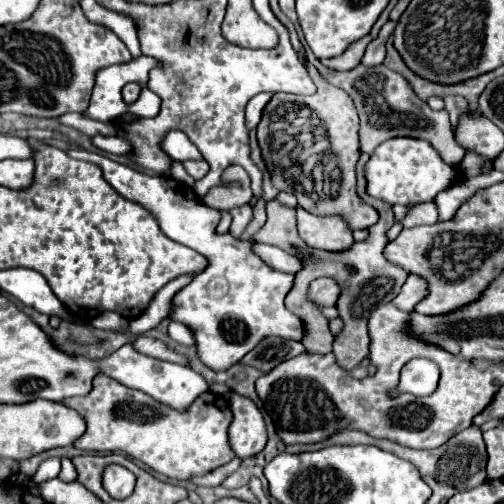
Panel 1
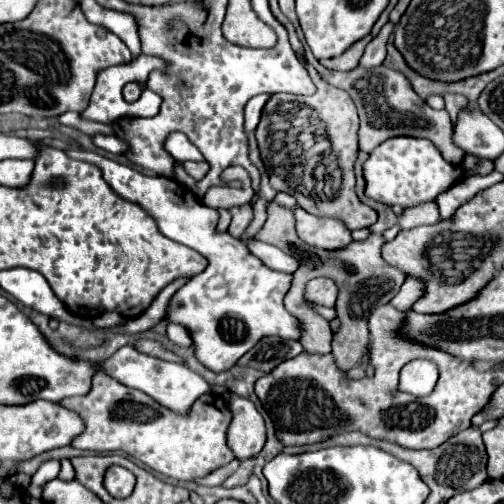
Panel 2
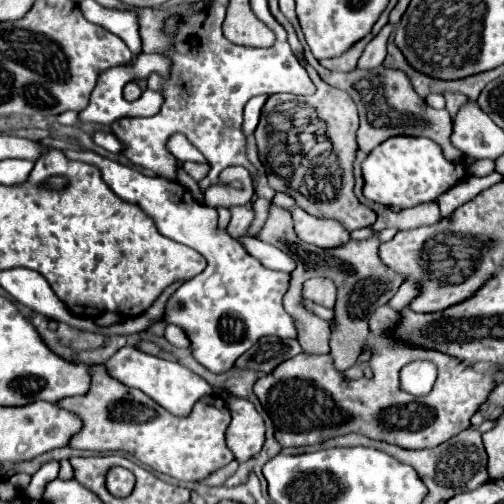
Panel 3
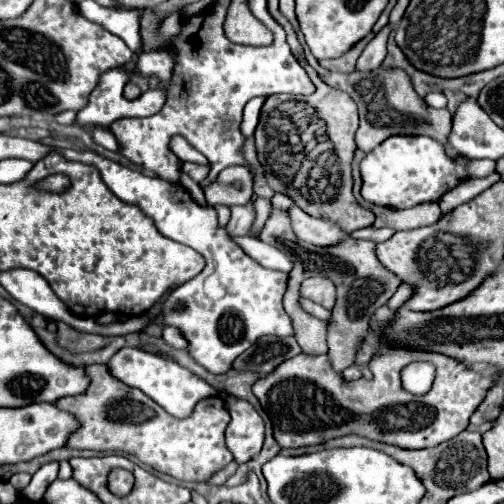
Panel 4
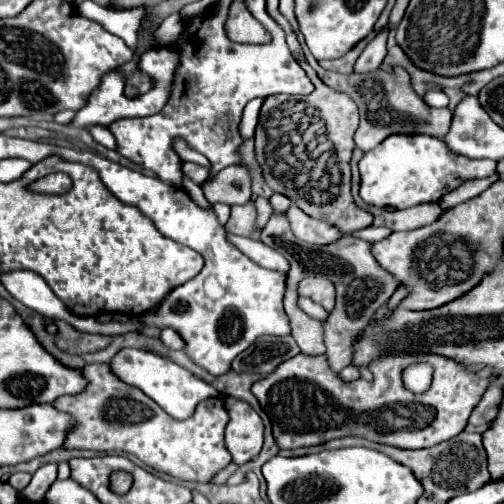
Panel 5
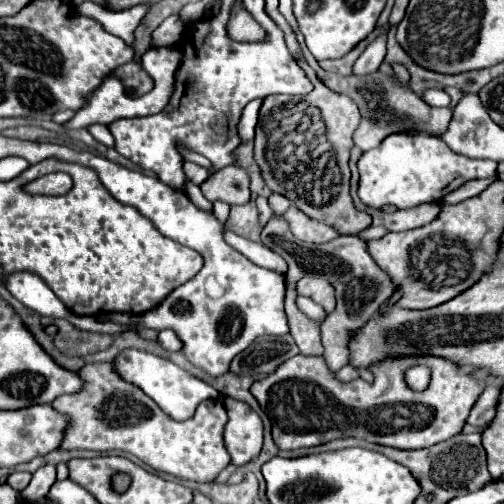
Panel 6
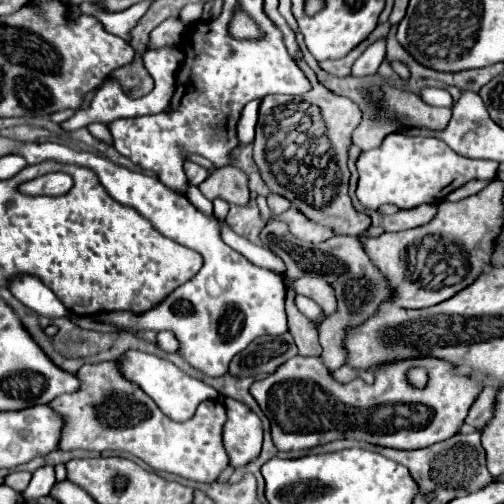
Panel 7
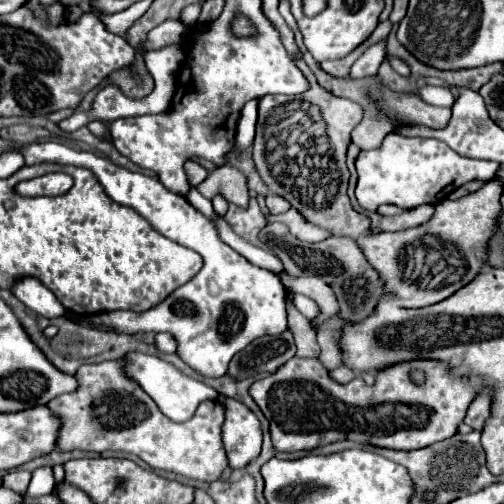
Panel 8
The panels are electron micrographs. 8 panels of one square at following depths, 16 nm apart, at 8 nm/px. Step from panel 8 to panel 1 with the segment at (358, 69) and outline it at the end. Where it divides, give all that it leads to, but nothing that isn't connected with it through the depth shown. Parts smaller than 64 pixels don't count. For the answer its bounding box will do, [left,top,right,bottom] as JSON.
[360,22,396,68]

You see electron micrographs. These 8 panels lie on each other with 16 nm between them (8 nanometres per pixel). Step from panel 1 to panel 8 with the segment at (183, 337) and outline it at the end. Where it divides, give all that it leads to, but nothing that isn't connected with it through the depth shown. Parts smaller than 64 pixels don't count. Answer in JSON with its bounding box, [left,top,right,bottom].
[156,332,176,354]

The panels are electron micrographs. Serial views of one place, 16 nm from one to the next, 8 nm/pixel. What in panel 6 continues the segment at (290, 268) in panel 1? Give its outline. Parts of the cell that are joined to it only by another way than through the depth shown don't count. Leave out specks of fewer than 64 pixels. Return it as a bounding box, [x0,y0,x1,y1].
[224,226,286,272]

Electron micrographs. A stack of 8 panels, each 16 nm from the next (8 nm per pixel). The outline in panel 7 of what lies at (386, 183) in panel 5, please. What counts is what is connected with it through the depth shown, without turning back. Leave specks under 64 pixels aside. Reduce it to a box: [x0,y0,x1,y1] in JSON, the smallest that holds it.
[356,134,498,210]

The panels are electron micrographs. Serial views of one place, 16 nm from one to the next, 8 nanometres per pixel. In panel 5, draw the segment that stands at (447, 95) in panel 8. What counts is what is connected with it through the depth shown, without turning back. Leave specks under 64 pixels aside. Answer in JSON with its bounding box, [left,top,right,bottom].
[424,90,448,108]

